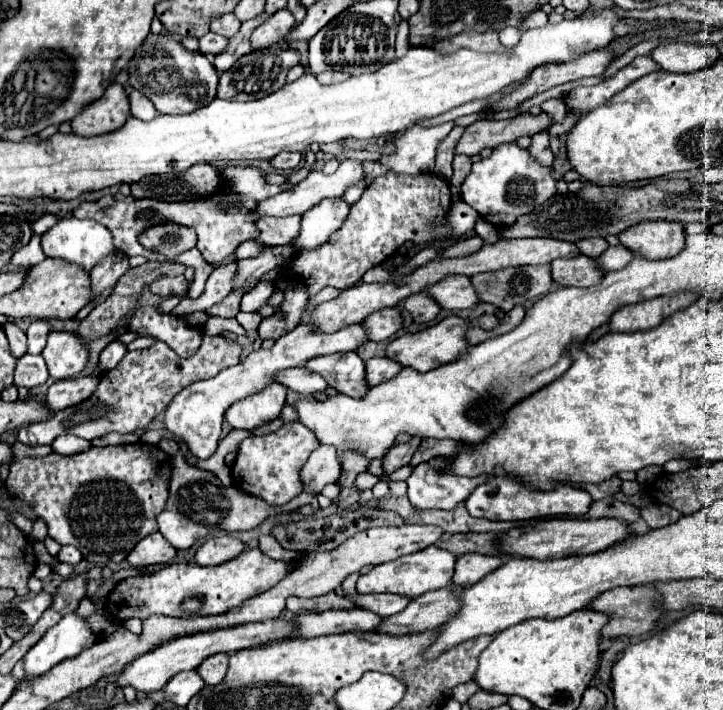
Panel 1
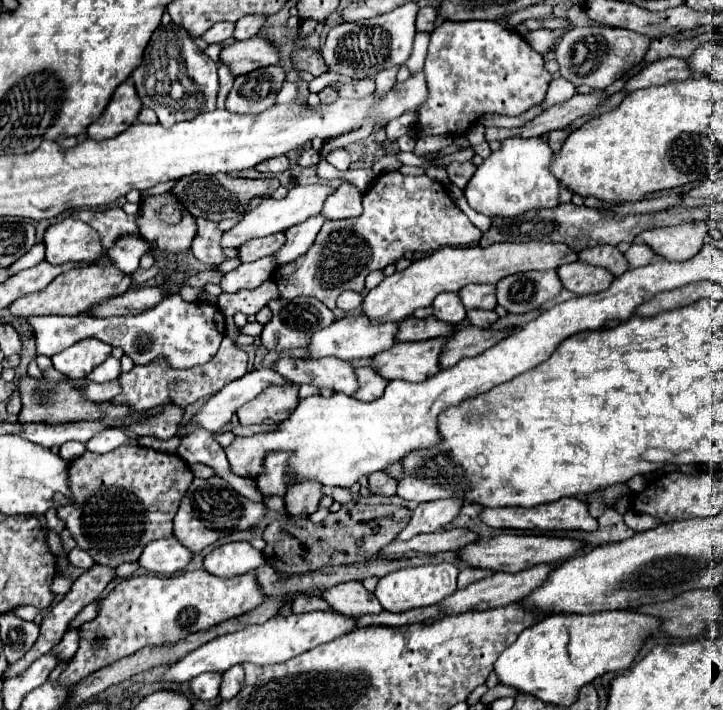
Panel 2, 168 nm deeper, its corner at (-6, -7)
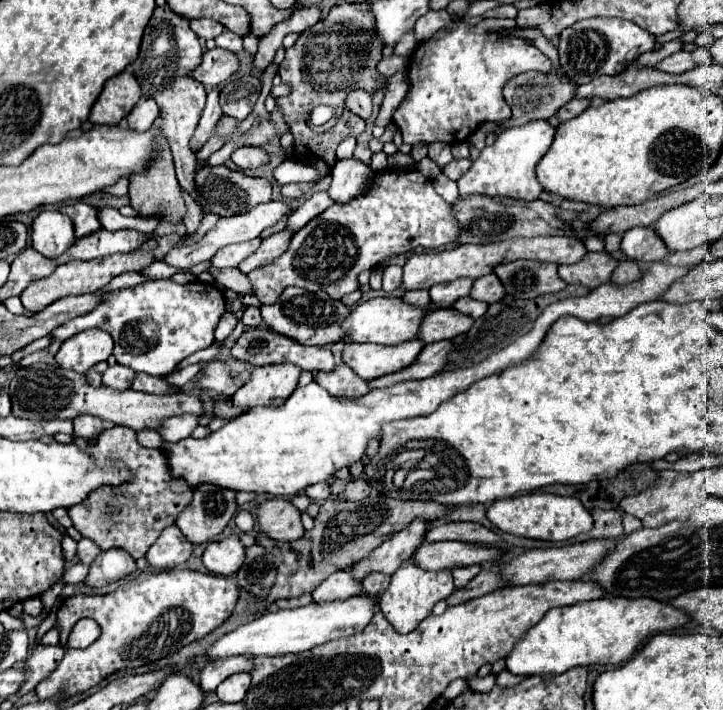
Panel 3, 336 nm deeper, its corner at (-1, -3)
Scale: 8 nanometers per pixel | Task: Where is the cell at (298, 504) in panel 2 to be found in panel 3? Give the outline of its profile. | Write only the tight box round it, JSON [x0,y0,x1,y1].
[257,497,303,541]

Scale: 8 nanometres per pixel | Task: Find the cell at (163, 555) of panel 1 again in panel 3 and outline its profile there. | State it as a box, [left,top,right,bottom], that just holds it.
[145,525,193,569]

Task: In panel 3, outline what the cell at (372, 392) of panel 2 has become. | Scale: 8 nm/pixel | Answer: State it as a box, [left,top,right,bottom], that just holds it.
[315,363,369,397]

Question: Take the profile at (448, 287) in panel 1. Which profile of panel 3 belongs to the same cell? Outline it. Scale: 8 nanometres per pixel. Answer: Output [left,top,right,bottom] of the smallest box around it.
[469,273,505,305]

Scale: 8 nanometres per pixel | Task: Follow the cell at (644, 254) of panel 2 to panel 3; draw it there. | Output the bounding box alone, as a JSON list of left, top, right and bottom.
[621,227,669,263]

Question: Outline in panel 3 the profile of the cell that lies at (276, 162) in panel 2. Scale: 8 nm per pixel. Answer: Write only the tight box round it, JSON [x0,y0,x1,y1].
[231,147,269,169]

